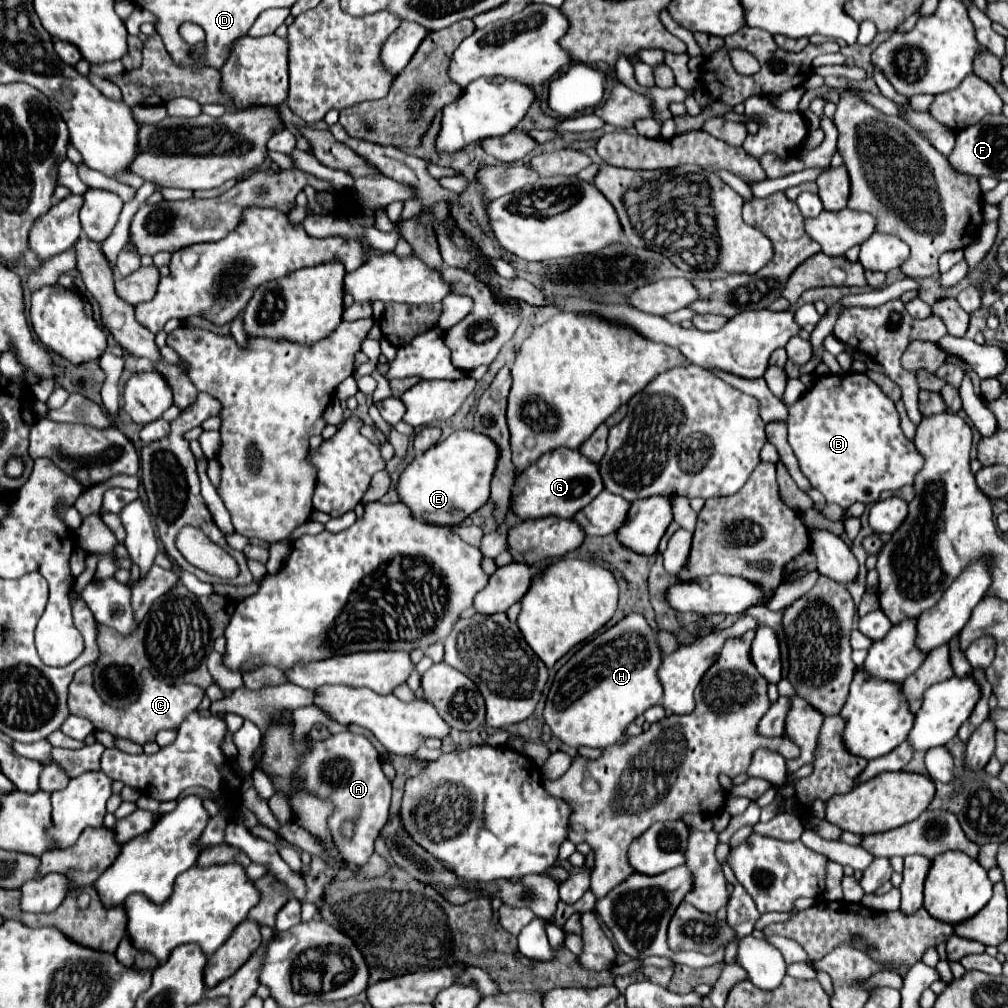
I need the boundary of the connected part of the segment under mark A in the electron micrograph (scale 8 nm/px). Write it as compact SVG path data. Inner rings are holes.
M350 731L332 735L326 741L312 741L312 749L302 759L300 779L308 791L334 803L336 811L328 819L334 835L334 843L340 853L356 865L364 865L374 853L374 839L388 819L390 807L390 781L382 773L380 753L364 735L354 735ZM344 821L354 821L354 835L344 837L340 827Z

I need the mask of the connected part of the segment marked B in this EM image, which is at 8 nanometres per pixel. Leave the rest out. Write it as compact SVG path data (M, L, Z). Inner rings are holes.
M830 373L820 377L816 385L804 393L804 397L788 407L786 423L788 443L800 461L802 473L828 503L838 503L842 509L852 503L872 505L878 501L882 491L896 491L904 485L912 485L914 475L924 465L924 459L916 451L914 443L902 435L900 417L894 403L864 373L846 373L844 377Z

